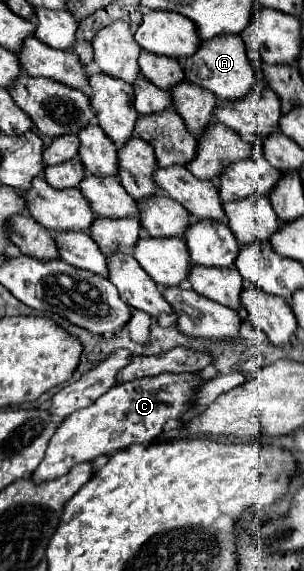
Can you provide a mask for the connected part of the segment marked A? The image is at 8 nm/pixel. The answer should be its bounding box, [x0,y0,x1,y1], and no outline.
[184,35,256,101]

